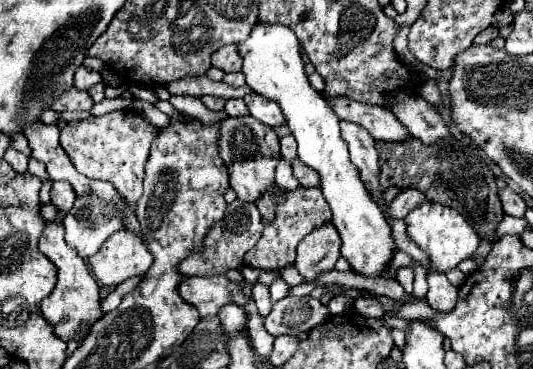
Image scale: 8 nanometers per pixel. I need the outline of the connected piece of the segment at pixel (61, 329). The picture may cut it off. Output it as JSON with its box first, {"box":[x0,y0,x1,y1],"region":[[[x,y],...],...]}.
{"box":[39,222,103,342],"region":[[[47,222],[43,228],[43,234],[39,238],[39,250],[57,266],[59,274],[57,274],[57,286],[55,290],[49,294],[49,298],[45,298],[41,302],[41,312],[43,316],[53,324],[57,336],[61,336],[63,340],[77,340],[81,342],[81,328],[83,326],[91,326],[95,320],[99,320],[103,316],[101,308],[99,308],[99,286],[95,282],[95,278],[89,274],[83,258],[77,256],[77,252],[73,252],[73,248],[69,248],[63,240],[63,224],[57,222]]]}

